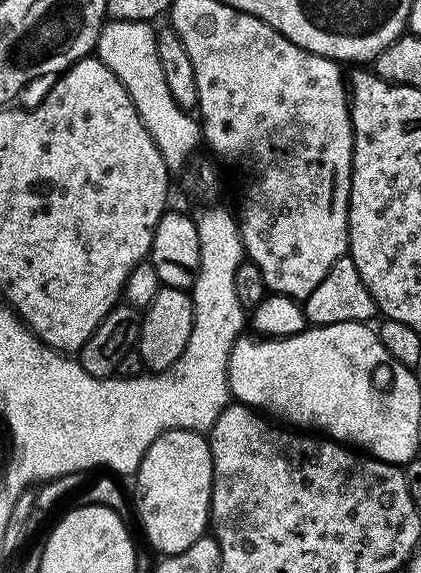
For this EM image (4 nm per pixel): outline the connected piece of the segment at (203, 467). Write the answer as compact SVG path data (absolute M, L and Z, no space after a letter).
M173 428L170 432L164 432L162 435L159 436L159 438L154 441L151 446L148 447L146 450L146 454L142 458L142 462L140 463L140 467L136 469L134 473L134 479L136 479L136 496L134 492L134 504L135 507L138 509L138 516L140 512L140 524L142 527L144 527L144 532L146 535L148 535L148 540L150 543L153 544L154 547L157 548L158 551L160 551L160 554L163 554L164 556L177 556L179 552L182 550L186 550L190 546L194 546L194 542L198 542L198 538L202 535L205 535L209 531L210 528L210 513L212 511L212 455L210 454L210 446L208 445L207 439L201 433L199 432L187 432L186 430L182 430L181 428Z

